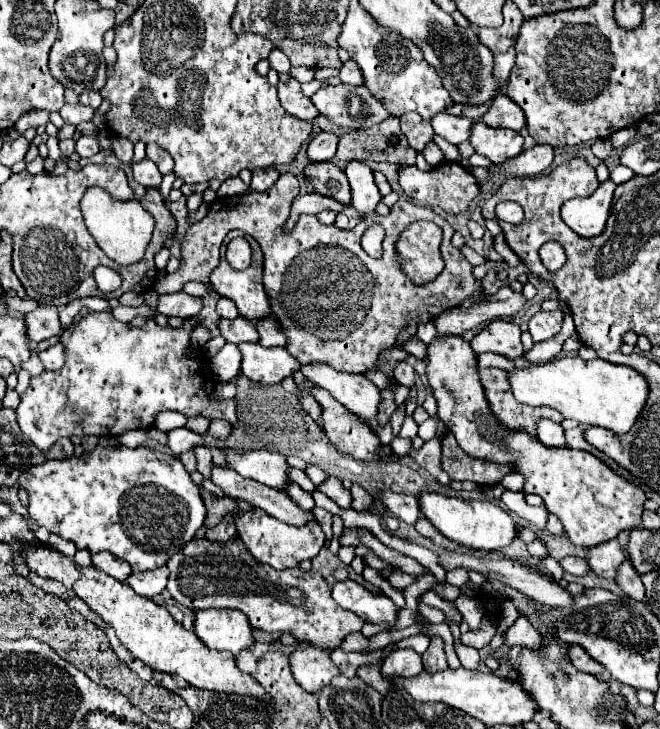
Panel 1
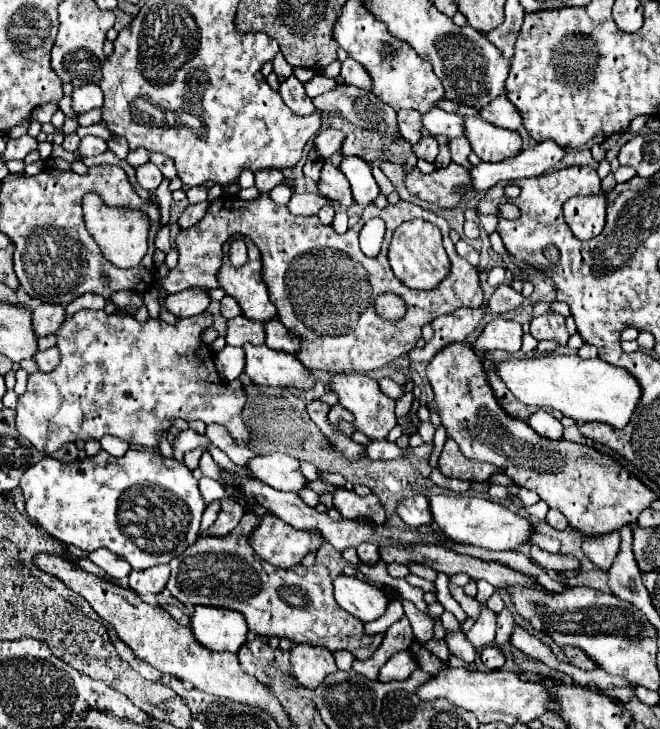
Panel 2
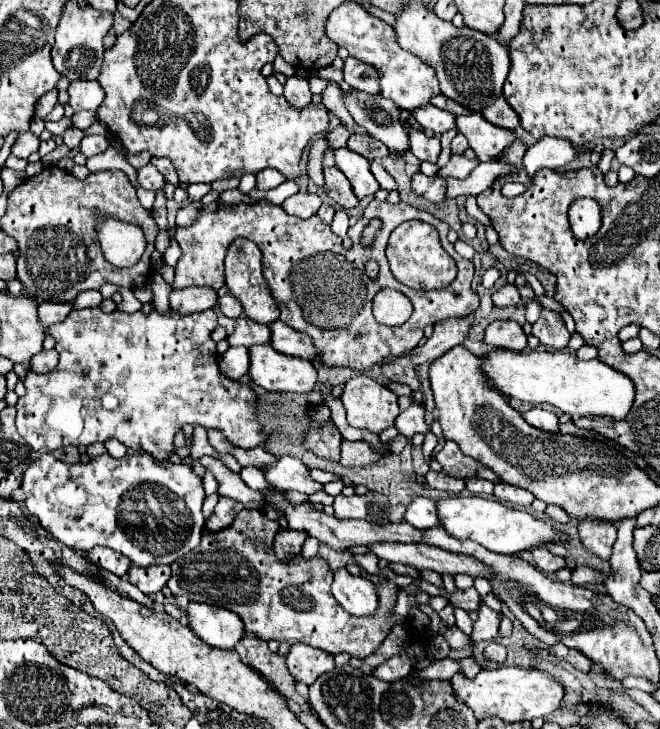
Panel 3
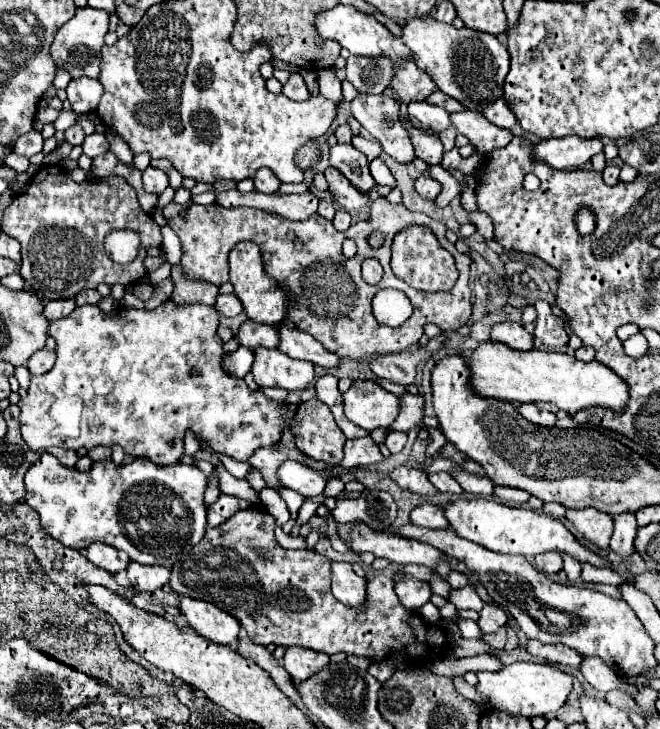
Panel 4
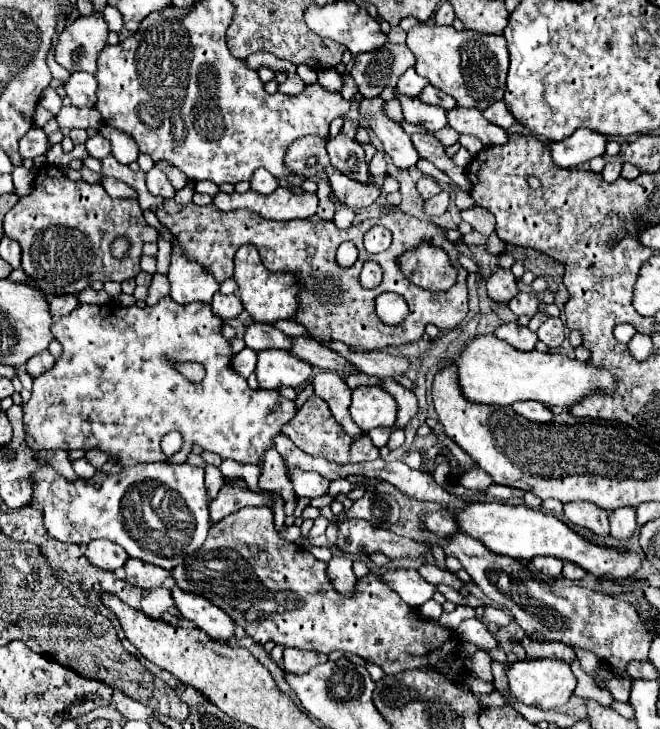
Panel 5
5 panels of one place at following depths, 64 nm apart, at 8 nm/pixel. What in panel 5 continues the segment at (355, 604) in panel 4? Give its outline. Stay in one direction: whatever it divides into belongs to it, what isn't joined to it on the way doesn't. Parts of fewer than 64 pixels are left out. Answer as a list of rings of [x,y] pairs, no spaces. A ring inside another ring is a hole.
[[[332,556],[328,562],[328,578],[332,580],[340,596],[352,596],[356,592],[356,576],[352,572],[352,560],[346,556]]]

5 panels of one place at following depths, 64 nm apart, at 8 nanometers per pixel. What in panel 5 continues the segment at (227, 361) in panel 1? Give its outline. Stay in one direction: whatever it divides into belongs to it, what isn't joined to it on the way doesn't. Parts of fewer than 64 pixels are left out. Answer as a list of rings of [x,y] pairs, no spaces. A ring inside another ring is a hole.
[[[244,348],[232,358],[232,368],[244,378],[248,378],[254,372],[254,366],[256,366],[256,352],[252,348]]]

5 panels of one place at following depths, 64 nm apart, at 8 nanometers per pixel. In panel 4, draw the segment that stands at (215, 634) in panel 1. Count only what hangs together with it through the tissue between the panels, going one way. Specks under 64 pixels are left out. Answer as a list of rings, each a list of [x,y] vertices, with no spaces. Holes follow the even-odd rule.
[[[182,596],[180,612],[188,618],[190,628],[194,628],[200,636],[204,636],[210,642],[226,646],[238,640],[240,622],[232,614],[220,610],[210,602]]]

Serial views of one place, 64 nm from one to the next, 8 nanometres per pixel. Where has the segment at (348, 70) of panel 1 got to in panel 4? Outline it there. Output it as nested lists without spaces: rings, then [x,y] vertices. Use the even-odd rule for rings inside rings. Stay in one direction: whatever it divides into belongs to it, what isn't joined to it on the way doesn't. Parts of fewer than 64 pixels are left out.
[[[350,56],[346,60],[346,80],[362,94],[382,94],[392,78],[392,64],[386,58]]]

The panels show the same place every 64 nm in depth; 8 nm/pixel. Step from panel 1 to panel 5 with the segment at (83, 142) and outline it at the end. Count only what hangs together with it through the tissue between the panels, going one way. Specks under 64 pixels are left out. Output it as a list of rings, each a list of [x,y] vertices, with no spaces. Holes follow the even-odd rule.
[[[96,134],[96,136],[86,140],[86,150],[88,150],[88,156],[100,160],[100,158],[108,156],[112,148],[110,148],[110,142],[102,134]]]

